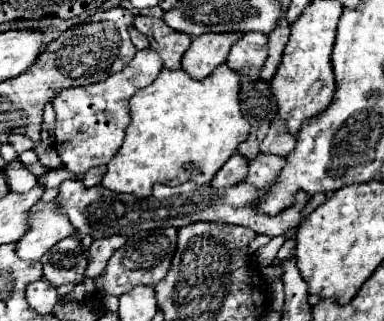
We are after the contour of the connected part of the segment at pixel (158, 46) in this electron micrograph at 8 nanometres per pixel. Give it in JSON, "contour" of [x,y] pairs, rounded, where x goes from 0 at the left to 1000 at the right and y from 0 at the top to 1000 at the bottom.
{"contour":[[[359,53],[354,90],[385,115],[391,146],[422,178],[432,215],[469,215],[469,184],[500,134],[495,109],[453,97],[406,53]]]}

